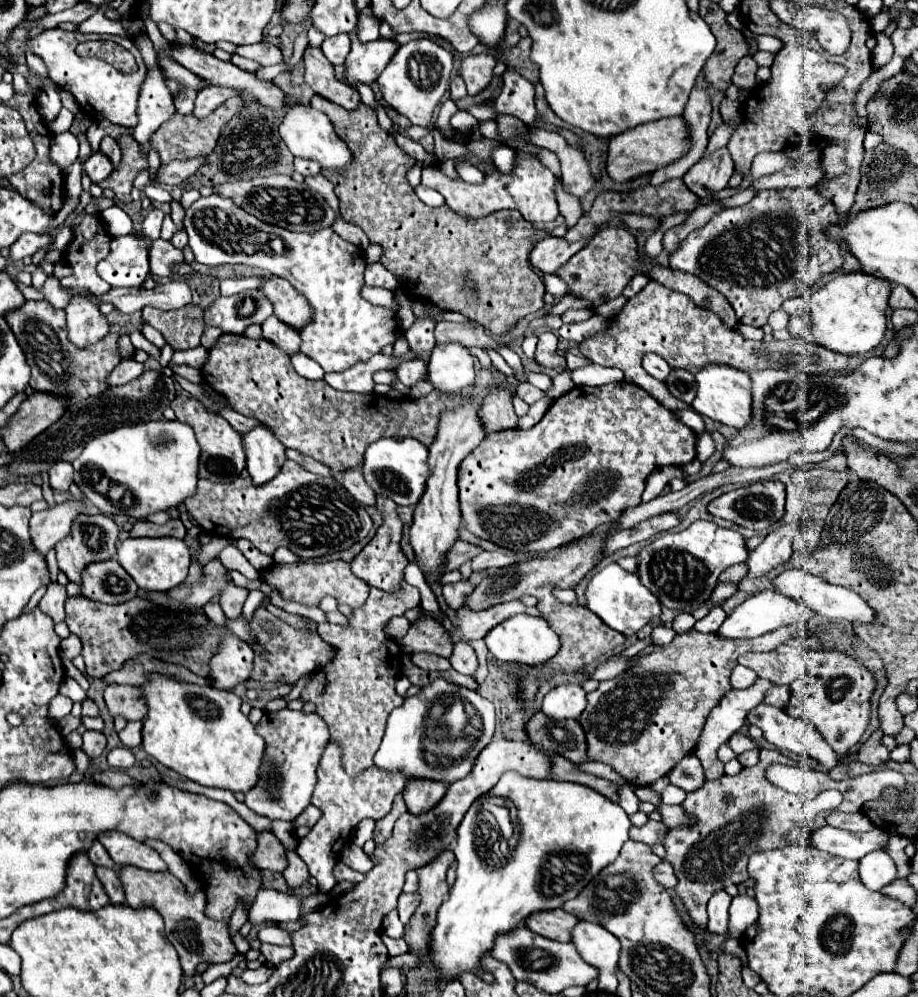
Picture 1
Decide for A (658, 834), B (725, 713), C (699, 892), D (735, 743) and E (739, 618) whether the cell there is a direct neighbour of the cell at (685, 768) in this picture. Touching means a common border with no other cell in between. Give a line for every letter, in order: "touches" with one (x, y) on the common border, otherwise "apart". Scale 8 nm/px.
A: apart
B: touches (701, 765)
C: touches (697, 788)
D: apart
E: apart

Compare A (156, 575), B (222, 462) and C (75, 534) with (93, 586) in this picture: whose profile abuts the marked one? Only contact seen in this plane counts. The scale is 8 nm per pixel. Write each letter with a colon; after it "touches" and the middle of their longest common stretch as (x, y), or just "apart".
A: touches (126, 572)
B: apart
C: touches (90, 562)

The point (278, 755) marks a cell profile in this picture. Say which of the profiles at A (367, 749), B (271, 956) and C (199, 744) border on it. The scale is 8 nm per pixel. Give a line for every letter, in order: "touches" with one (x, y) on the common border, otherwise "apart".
A: touches (325, 724)
B: apart
C: touches (261, 757)

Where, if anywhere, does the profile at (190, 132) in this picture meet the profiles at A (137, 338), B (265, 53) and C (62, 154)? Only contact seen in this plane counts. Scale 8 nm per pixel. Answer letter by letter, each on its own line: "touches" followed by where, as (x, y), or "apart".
A: apart
B: apart
C: apart

